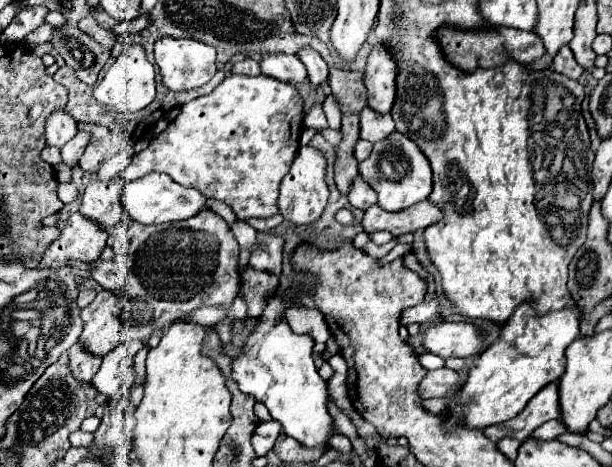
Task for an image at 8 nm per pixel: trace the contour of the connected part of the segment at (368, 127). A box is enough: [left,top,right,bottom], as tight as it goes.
[360,107,394,143]

